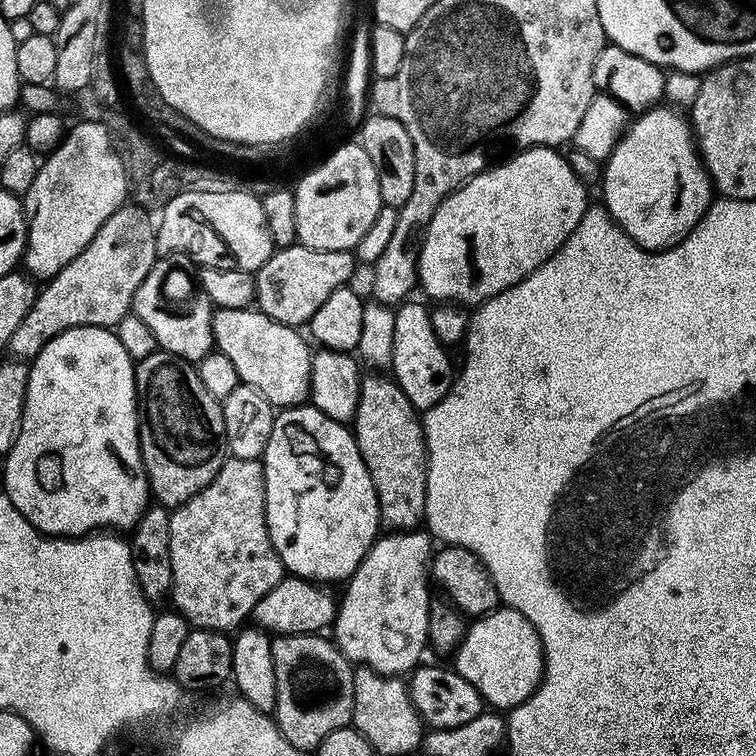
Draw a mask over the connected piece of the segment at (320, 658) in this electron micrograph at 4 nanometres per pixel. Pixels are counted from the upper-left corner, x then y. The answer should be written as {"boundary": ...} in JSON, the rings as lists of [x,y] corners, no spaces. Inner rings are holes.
{"boundary":[[[294,634],[278,636],[272,641],[274,654],[274,686],[276,706],[274,719],[277,730],[290,746],[301,748],[305,754],[319,748],[320,743],[334,730],[342,730],[352,724],[354,714],[354,664],[324,634]]]}

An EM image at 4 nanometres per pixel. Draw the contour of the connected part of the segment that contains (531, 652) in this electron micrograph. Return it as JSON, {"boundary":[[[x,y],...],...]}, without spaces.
{"boundary":[[[507,606],[497,607],[496,611],[473,619],[468,626],[468,633],[464,641],[454,653],[454,669],[471,686],[480,691],[480,696],[485,705],[496,710],[511,710],[524,704],[535,694],[536,688],[544,679],[544,647],[538,638],[538,630],[518,610]]]}

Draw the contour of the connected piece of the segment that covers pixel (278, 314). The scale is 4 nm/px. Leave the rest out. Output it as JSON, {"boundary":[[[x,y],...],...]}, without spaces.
{"boundary":[[[302,243],[285,248],[276,248],[258,271],[256,277],[255,307],[266,313],[274,322],[299,329],[318,314],[318,306],[334,294],[334,290],[345,287],[358,269],[358,261],[349,250],[314,250]]]}

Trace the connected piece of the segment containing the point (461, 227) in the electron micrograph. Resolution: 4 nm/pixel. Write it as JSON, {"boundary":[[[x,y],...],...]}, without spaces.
{"boundary":[[[552,146],[517,151],[503,162],[485,168],[444,199],[434,218],[430,218],[418,244],[418,284],[421,289],[424,287],[429,301],[479,306],[502,294],[502,290],[522,282],[563,244],[573,239],[572,231],[583,222],[588,212],[589,189],[575,176],[567,159],[557,152]]]}

